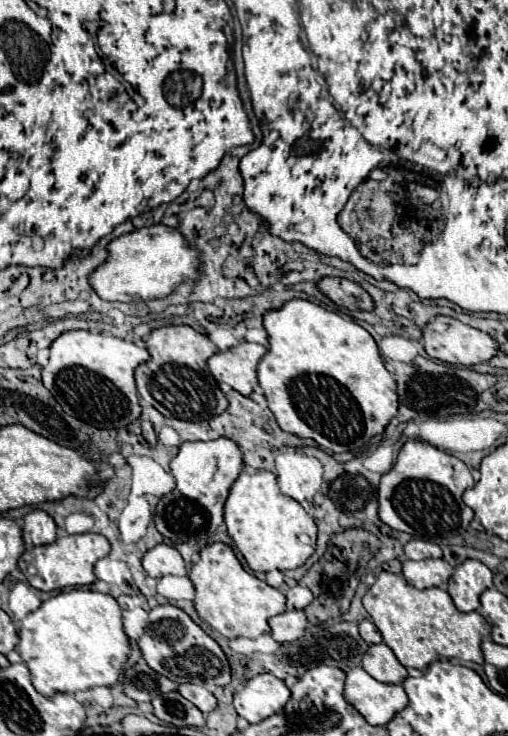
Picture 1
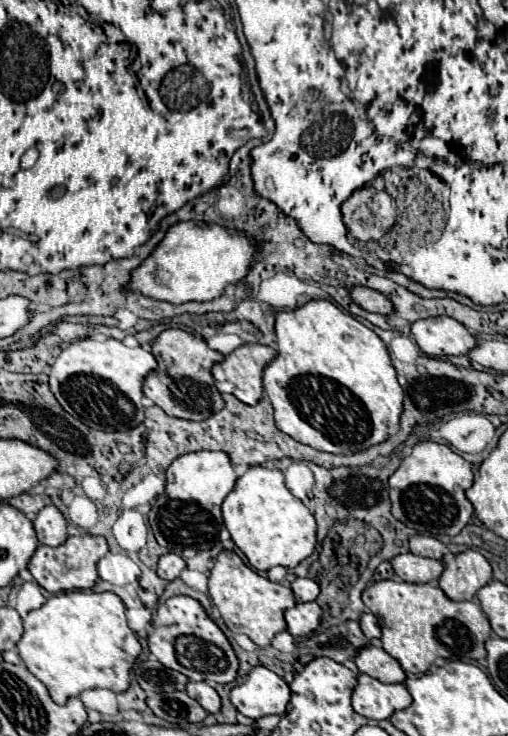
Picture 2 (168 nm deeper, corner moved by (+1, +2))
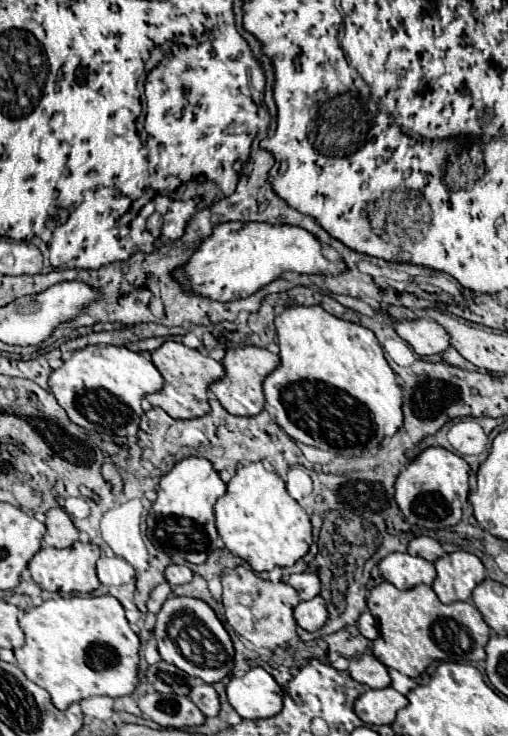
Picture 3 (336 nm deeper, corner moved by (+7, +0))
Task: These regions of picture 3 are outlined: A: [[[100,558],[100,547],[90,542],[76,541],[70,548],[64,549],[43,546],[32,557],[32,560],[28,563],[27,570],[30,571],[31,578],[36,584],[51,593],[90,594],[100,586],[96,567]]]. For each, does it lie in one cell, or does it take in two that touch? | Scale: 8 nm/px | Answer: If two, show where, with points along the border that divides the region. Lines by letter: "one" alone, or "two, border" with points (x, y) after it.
A: one

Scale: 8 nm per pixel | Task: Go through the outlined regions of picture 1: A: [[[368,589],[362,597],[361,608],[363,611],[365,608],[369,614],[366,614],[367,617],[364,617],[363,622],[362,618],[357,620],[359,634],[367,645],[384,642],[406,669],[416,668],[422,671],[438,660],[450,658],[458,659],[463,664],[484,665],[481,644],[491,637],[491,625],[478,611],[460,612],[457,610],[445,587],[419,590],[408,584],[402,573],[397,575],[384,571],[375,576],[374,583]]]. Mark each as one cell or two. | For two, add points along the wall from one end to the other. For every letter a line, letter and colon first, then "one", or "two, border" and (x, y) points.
A: two, border (366, 617), (372, 621), (384, 641)

